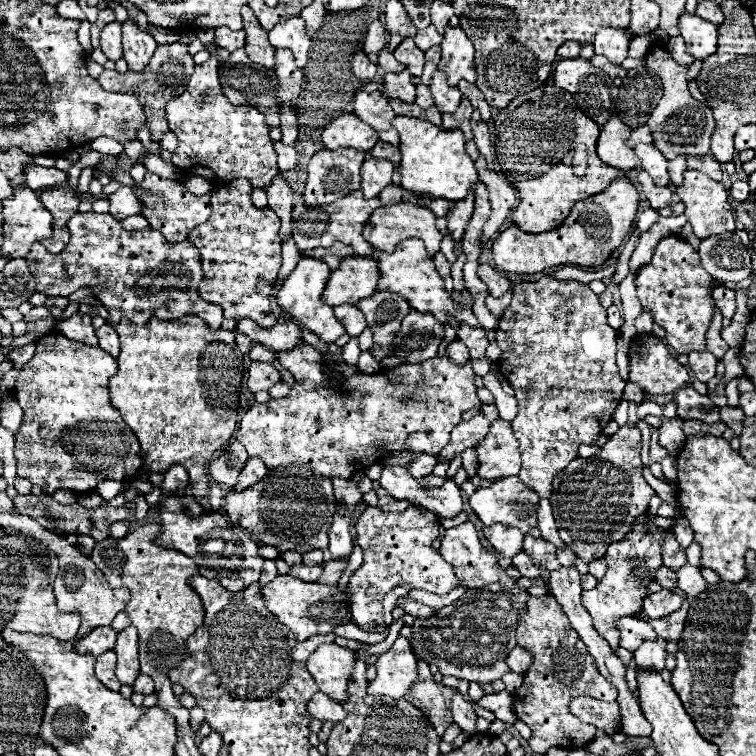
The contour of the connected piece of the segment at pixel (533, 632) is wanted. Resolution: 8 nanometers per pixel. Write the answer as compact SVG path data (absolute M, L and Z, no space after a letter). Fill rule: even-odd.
M552 595L528 599L528 611L518 621L516 641L532 653L532 665L524 675L524 683L512 697L518 719L532 729L532 737L528 741L530 749L536 755L544 755L550 747L578 749L588 745L596 737L596 727L574 717L568 703L582 695L598 701L614 701L616 687L612 687L600 671L596 671L596 663L592 663L592 655L588 655L584 641L576 635L576 631L572 631L568 617Z

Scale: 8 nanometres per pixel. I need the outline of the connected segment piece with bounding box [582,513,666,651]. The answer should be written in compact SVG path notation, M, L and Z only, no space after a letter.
M648 513L636 517L632 523L632 531L622 541L610 543L606 551L606 575L596 583L594 589L582 591L582 605L590 611L594 619L596 631L610 643L612 651L620 647L620 631L616 627L616 621L626 615L636 615L642 611L642 603L648 597L648 585L654 581L654 575L658 567L662 565L662 543L666 539L666 529L658 527L654 523L656 517L650 517Z

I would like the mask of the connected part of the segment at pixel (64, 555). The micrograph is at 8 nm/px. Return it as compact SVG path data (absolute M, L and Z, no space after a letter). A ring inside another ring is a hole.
M56 537L56 539L62 539L62 545L58 545L60 571L58 571L56 581L54 581L56 603L58 603L58 607L62 611L76 611L76 613L82 615L82 625L80 625L78 635L84 637L84 635L88 635L96 627L110 625L112 619L120 611L124 611L124 607L126 607L126 603L130 599L130 591L128 589L114 589L114 587L110 587L108 581L104 579L102 571L94 565L92 559L84 557L74 547L70 547L64 537Z

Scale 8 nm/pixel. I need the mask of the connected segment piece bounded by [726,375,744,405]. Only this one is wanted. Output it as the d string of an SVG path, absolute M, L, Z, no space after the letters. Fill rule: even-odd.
M736 377L732 379L728 383L728 387L726 387L726 397L728 397L728 405L739 405L739 391L738 391L738 384L741 378L744 377Z

